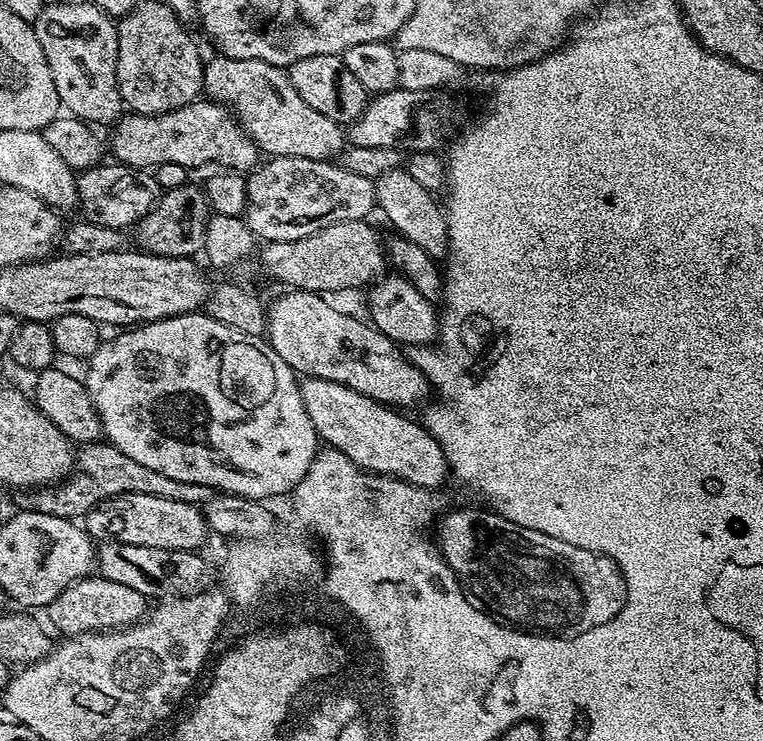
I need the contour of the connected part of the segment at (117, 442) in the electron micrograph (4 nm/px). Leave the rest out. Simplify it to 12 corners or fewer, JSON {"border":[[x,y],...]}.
{"border":[[203,311],[105,339],[86,387],[149,470],[267,501],[318,453],[267,339]]}

